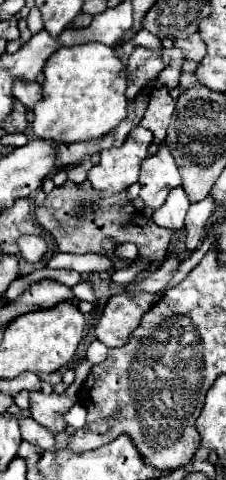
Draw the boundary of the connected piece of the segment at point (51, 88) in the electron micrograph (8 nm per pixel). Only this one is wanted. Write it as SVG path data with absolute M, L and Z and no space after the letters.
M87 43L79 47L61 47L47 59L43 67L43 99L35 105L35 121L31 123L33 133L39 139L51 139L57 143L77 143L77 141L91 141L103 137L107 131L111 131L119 121L127 115L127 75L123 61L115 55L113 47L101 45L101 43Z

